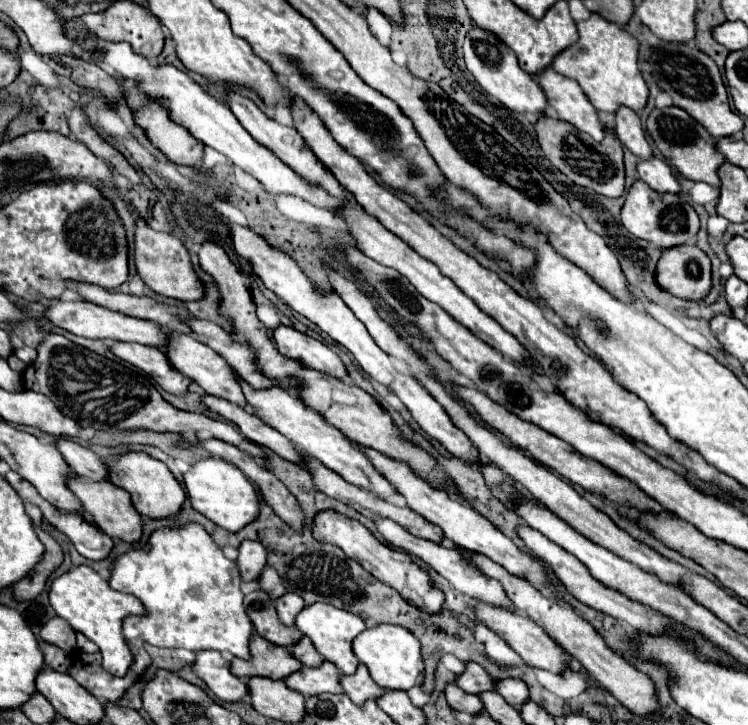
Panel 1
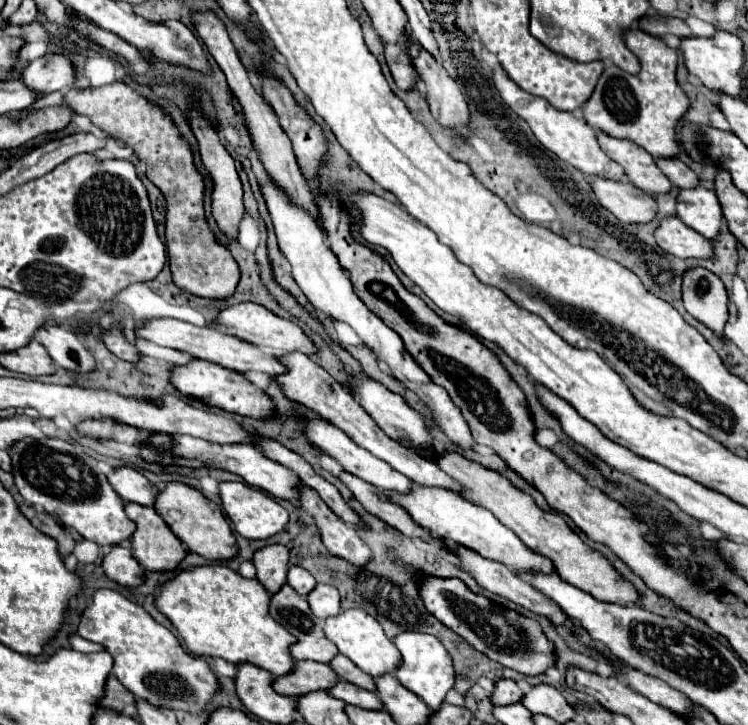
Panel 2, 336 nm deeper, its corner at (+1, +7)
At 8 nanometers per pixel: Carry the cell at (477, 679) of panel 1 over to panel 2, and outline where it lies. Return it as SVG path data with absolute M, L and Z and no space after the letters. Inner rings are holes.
M499 679L495 685L497 687L493 693L493 705L513 705L513 703L519 703L521 697L525 695L511 679Z

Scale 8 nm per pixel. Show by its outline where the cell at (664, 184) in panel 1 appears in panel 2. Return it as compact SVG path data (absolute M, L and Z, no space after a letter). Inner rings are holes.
M705 187L681 189L677 199L677 215L679 219L707 237L709 241L717 241L723 223L723 211L715 191Z

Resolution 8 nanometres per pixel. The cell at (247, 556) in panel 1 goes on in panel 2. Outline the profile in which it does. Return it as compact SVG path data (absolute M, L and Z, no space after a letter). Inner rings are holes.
M269 545L255 551L253 563L257 567L257 579L269 593L277 593L287 583L289 553L285 545Z

